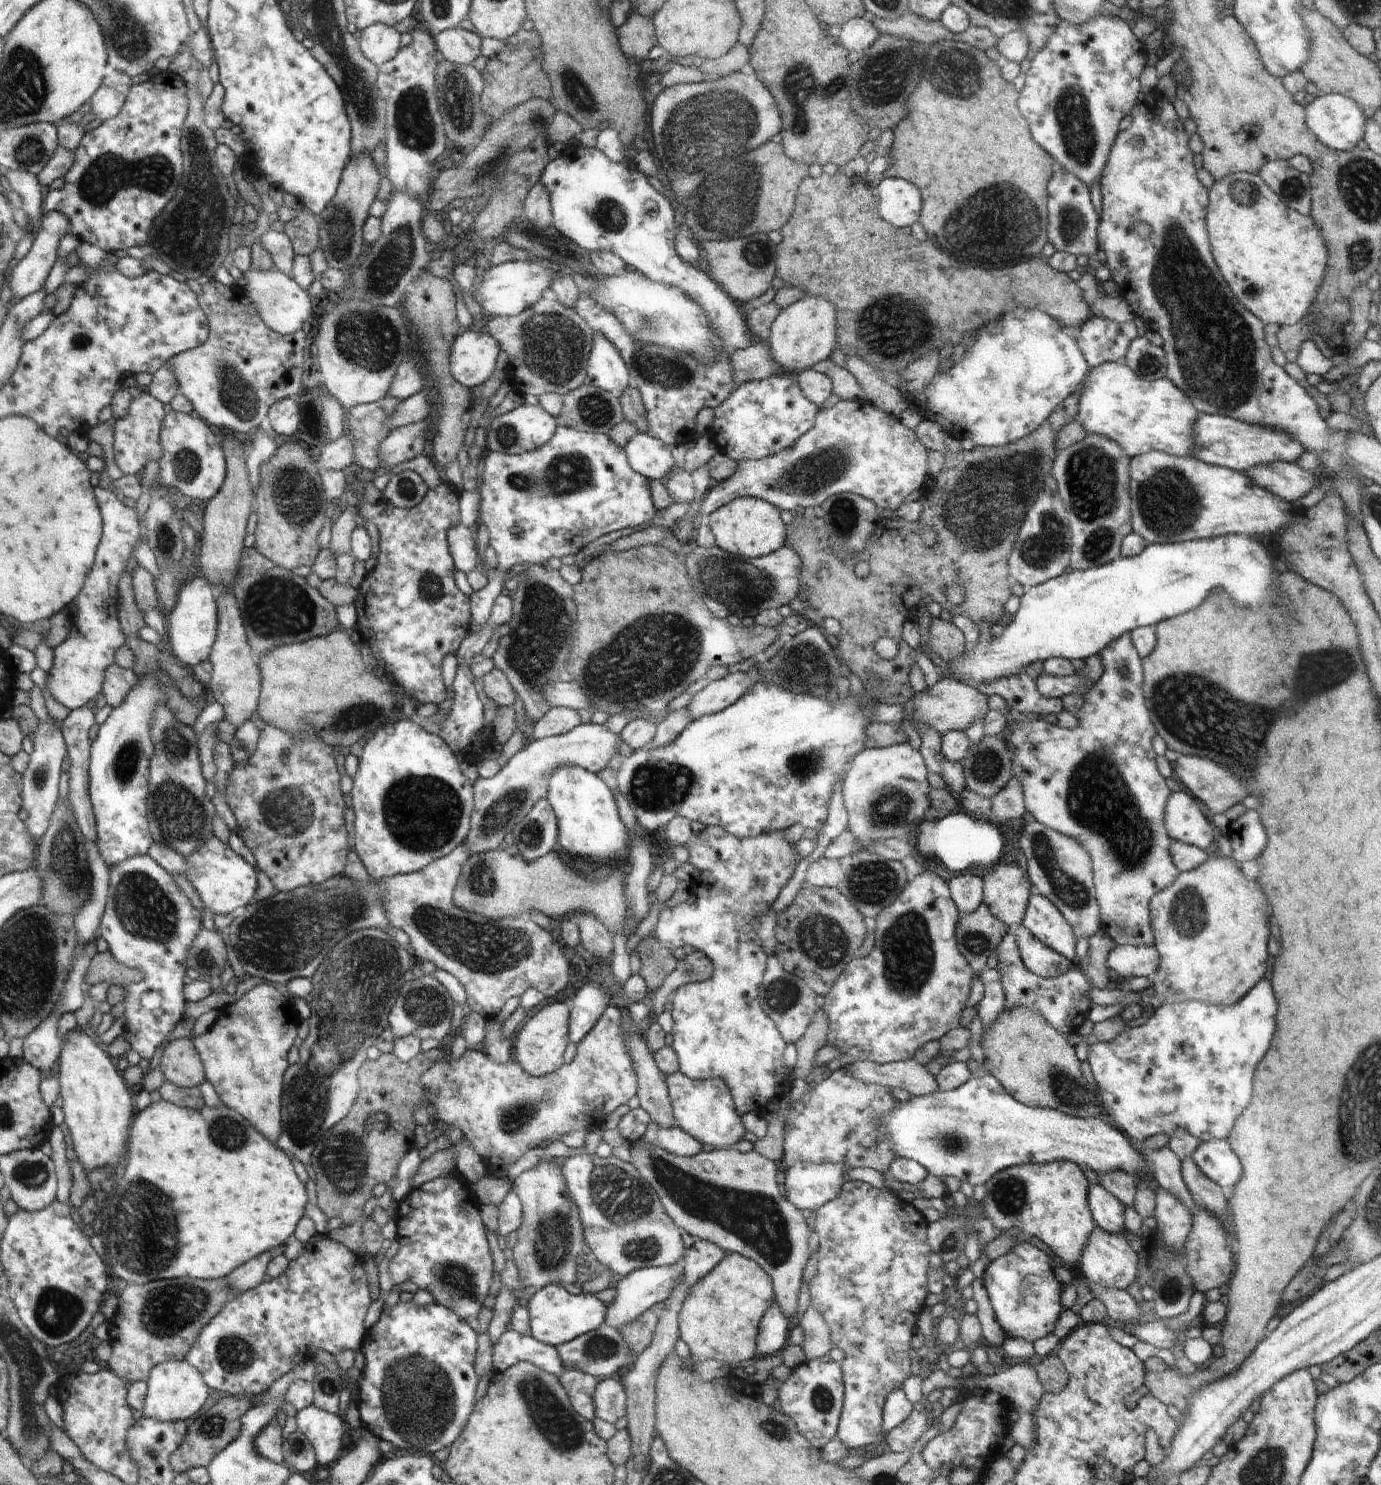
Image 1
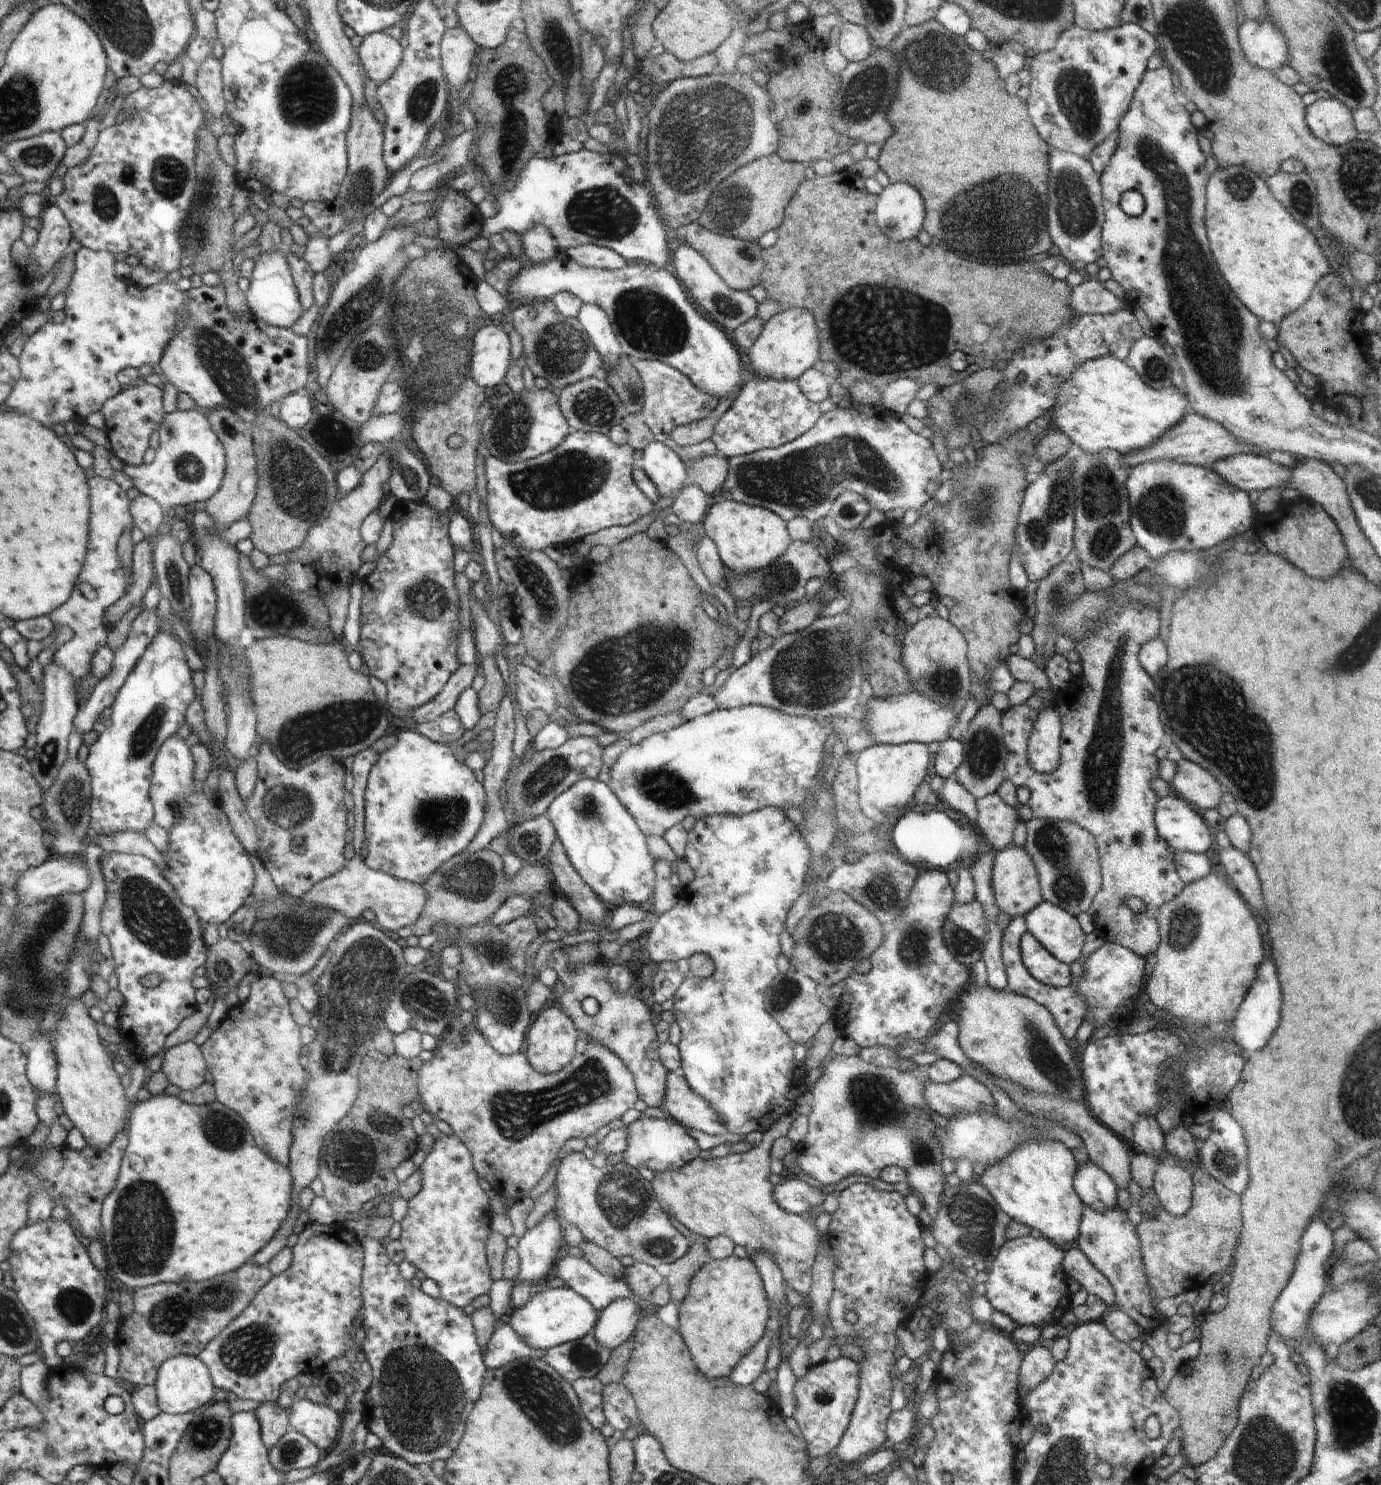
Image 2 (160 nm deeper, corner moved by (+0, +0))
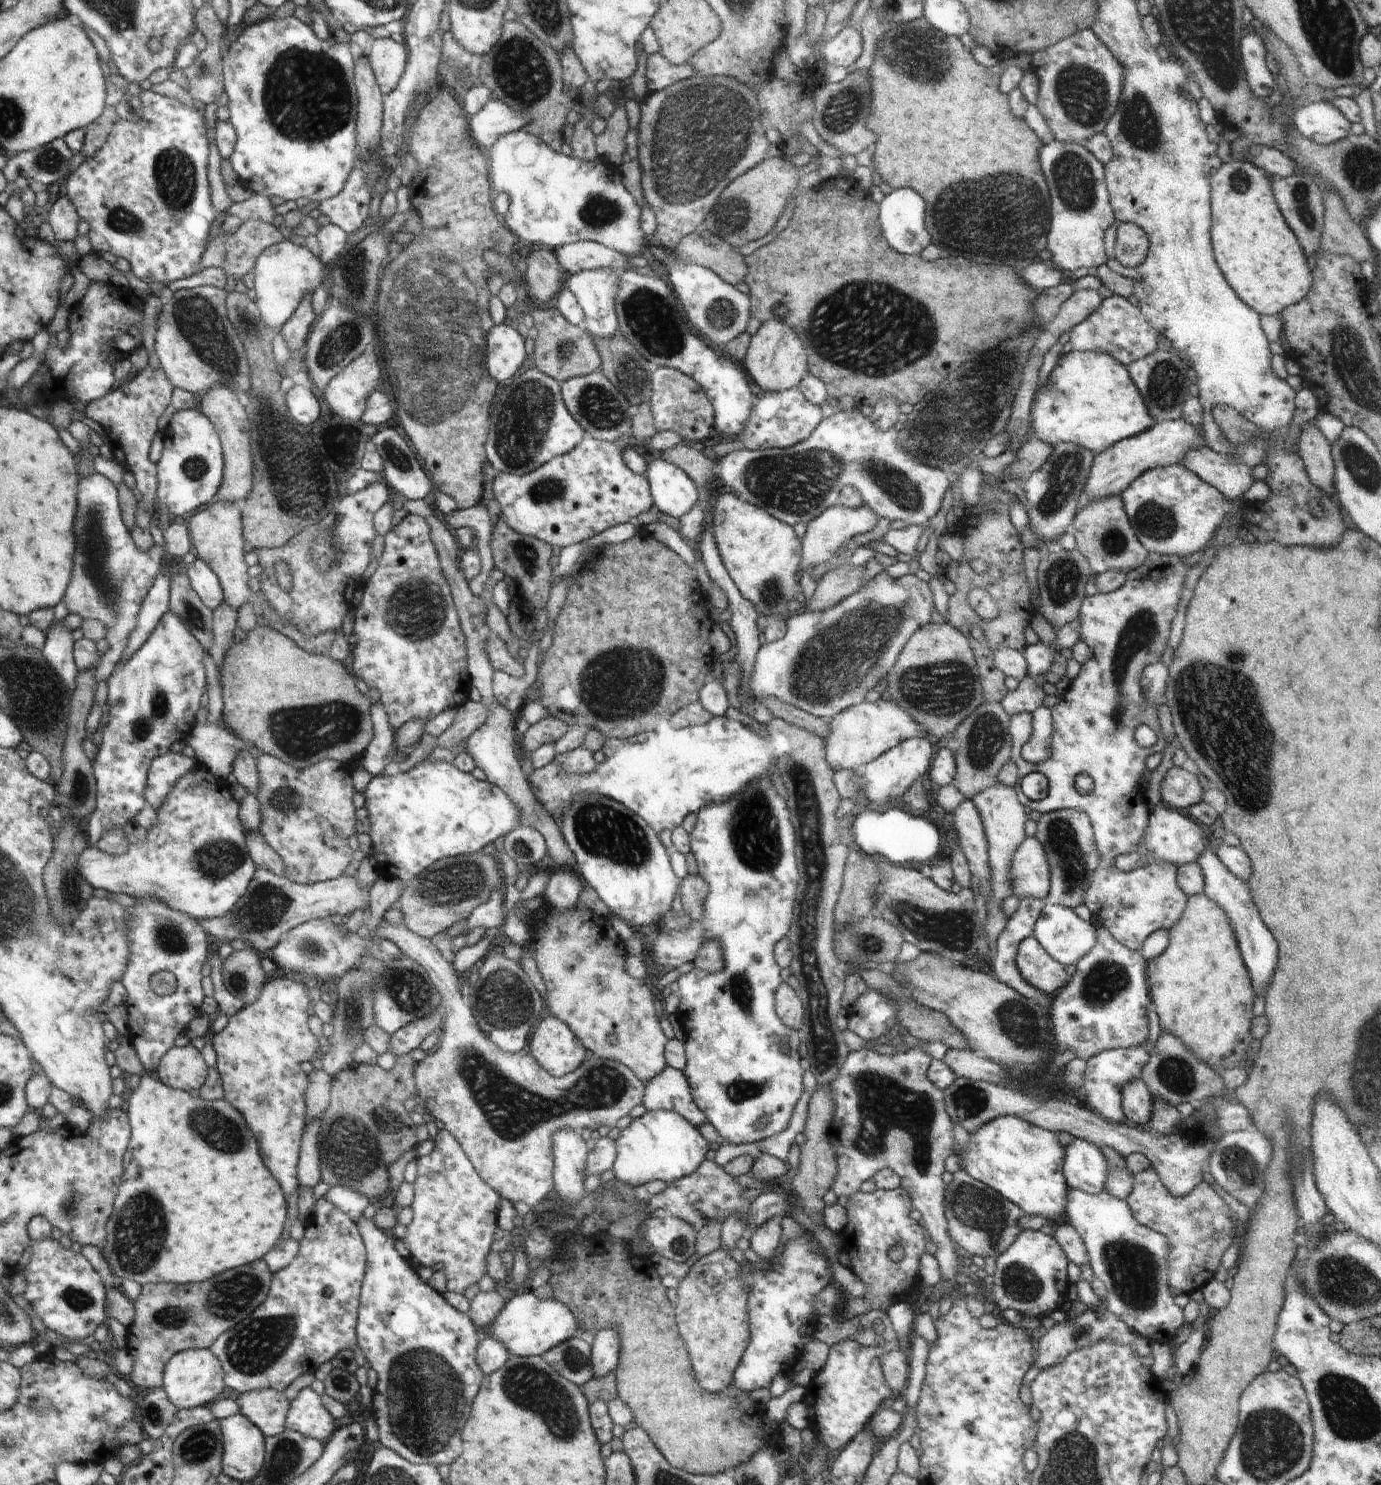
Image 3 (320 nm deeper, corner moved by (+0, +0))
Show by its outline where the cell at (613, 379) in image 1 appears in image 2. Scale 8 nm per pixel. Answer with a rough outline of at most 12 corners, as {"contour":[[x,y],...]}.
{"contour":[[583,303],[577,319],[604,366],[622,354],[607,312]]}

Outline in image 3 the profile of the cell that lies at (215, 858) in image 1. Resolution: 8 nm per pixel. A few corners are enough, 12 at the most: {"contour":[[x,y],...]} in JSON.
{"contour":[[198,764],[142,844],[88,846],[94,890],[222,918],[257,869],[228,784]]}

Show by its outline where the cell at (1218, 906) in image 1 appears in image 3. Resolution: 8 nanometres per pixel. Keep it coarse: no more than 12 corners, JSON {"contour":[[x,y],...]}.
{"contour":[[1187,896],[1147,962],[1160,1029],[1250,1068],[1255,992],[1228,914]]}

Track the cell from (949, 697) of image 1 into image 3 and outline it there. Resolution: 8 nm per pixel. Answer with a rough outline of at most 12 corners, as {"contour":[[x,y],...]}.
{"contour":[[886,695],[830,720],[834,772],[928,730]]}

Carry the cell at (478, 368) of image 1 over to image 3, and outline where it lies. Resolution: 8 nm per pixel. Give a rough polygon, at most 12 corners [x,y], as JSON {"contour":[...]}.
{"contour":[[504,324],[486,338],[490,378],[512,378],[526,360],[520,334]]}

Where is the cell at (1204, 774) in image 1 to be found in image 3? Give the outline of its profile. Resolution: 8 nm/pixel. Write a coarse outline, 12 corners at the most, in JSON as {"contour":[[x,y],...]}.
{"contour":[[1172,766],[1161,803],[1186,812],[1203,801],[1197,776]]}

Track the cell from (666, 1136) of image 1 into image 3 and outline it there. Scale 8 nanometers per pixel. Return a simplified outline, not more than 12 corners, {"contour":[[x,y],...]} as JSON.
{"contour":[[647,1111],[620,1130],[615,1178],[689,1176],[710,1146],[686,1118]]}

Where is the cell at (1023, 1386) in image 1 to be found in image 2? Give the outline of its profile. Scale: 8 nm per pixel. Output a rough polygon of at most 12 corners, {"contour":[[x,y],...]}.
{"contour":[[1036,1344],[1022,1359],[1020,1383],[1033,1389],[1056,1363],[1048,1344]]}

